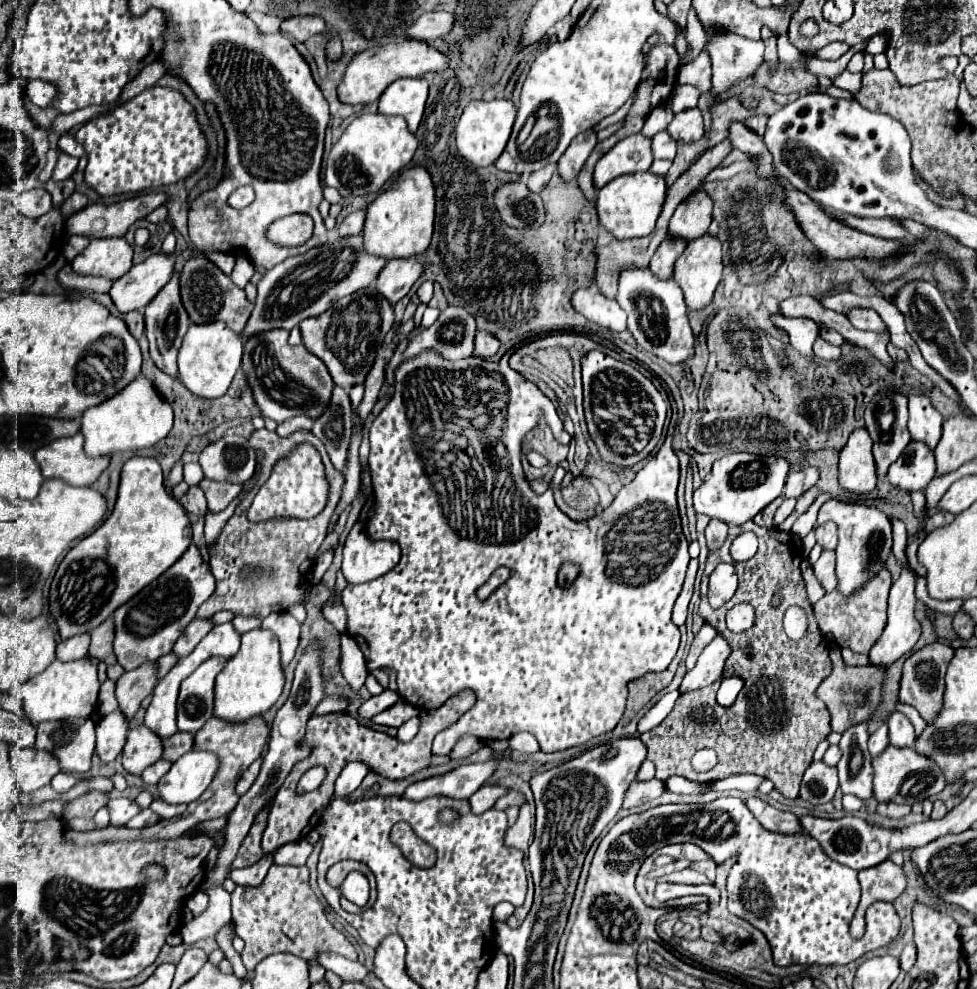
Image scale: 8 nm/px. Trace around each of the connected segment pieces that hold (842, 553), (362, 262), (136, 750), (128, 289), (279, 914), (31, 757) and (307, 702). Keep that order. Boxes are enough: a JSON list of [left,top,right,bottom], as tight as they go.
[[817,499,891,595],[243,233,387,337],[123,725,163,775],[109,253,175,313],[231,865,357,971],[15,747,59,793],[201,641,325,889]]

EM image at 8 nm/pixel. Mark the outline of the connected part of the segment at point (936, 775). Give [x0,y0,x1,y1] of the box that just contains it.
[873,747,947,803]

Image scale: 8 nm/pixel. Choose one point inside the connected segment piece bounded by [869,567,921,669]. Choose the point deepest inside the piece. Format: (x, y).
(902, 631)

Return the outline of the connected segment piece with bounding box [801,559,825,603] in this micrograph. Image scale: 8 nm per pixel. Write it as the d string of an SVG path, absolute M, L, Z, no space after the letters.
M807 559L801 561L801 575L803 575L803 581L805 581L805 587L807 587L807 595L809 595L809 601L811 603L817 603L823 595L825 595L825 589L819 585L815 573L813 573L813 567Z

